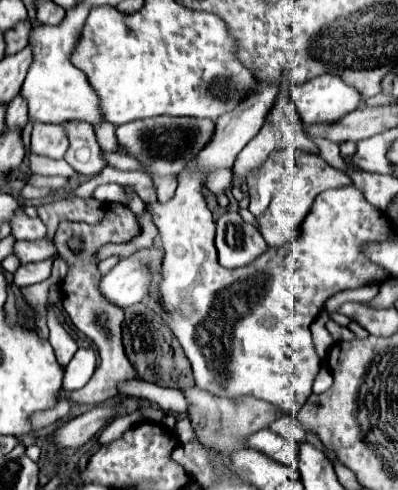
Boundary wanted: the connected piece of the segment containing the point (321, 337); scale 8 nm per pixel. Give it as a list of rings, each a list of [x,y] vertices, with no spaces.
[[[324,311],[324,313],[320,313],[320,317],[312,323],[312,341],[314,341],[314,349],[316,349],[316,353],[318,353],[320,359],[326,359],[328,349],[330,349],[330,345],[332,345],[332,337],[330,337],[330,333],[328,333],[326,327],[324,327],[326,321],[328,321],[328,315],[326,315],[326,311]]]

